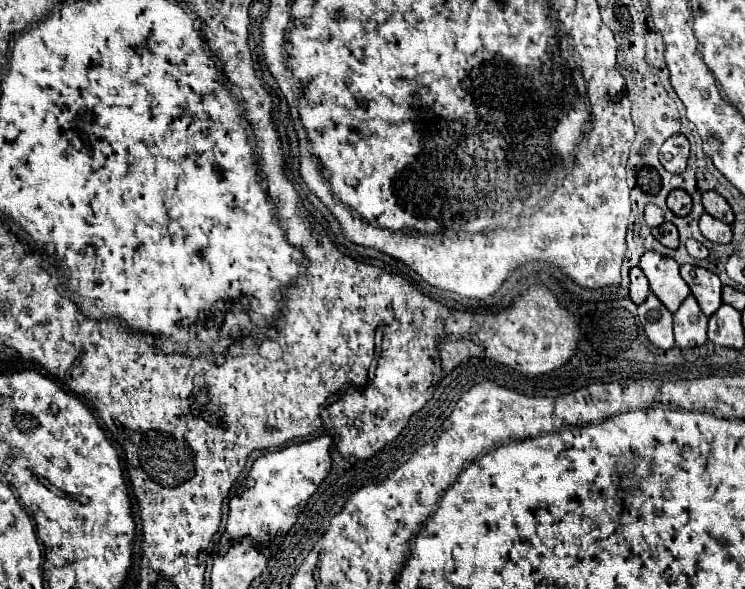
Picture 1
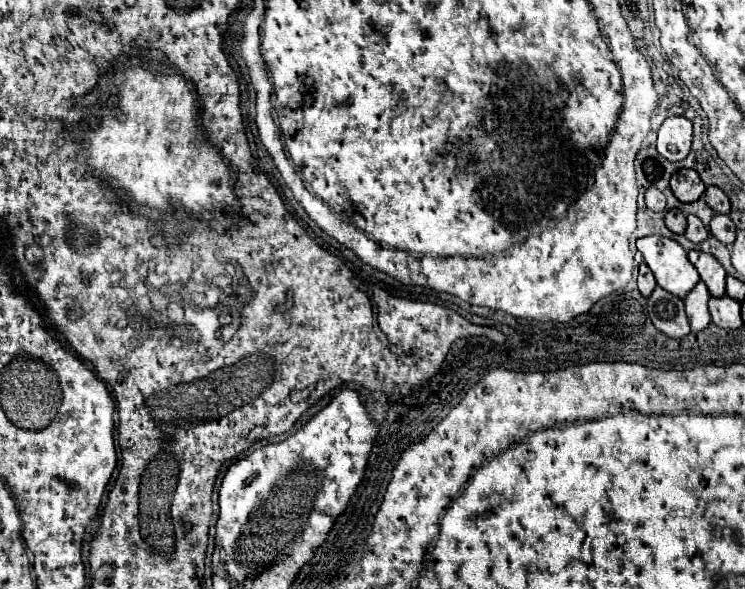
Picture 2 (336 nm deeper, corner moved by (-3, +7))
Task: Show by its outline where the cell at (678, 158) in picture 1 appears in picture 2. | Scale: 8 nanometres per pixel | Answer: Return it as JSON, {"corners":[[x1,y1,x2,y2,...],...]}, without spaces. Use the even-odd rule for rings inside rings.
{"corners":[[668,117,658,131,658,153,668,161,682,161,690,153,692,123,686,117]]}

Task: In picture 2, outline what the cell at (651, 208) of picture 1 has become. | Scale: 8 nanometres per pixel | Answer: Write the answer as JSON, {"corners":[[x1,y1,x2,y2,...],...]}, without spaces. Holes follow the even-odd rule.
{"corners":[[650,187,648,191,646,191,646,207,650,209,650,211,664,211,666,209,666,197,662,195,662,191,658,191,656,187]]}

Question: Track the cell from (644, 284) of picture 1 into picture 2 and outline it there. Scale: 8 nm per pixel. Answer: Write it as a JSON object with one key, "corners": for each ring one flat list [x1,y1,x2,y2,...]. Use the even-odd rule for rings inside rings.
{"corners":[[642,263,640,269,638,269,638,291,640,291,644,297,650,297,650,293,654,291,654,287,656,287,656,279,654,279,652,271,648,269,646,263]]}

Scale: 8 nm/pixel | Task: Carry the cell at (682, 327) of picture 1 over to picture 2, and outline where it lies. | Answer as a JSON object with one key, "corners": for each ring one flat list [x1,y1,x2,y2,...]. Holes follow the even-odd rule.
{"corners":[[702,281,684,299,686,315,688,315,688,321,690,321,690,327,692,327,694,333,706,329,706,325,710,323,708,299,710,299,710,293,708,293,708,289,706,289,706,285]]}

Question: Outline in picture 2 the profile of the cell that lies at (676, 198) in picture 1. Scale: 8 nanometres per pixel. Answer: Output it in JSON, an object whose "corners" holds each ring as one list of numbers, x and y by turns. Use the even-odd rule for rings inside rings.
{"corners":[[692,169,676,171,670,179,670,187,672,187,672,193,676,195,676,199,680,199,682,203,692,203,706,191,706,185,698,177,698,173]]}

